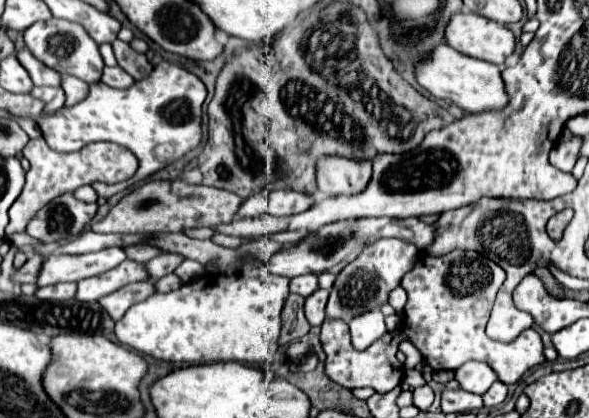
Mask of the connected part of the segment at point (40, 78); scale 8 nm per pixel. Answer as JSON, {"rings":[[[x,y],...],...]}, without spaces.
{"rings":[[[23,49],[21,53],[17,53],[17,59],[27,69],[27,73],[31,75],[31,79],[37,87],[61,87],[61,73],[45,67],[41,61],[37,61],[29,53],[29,49]]]}

